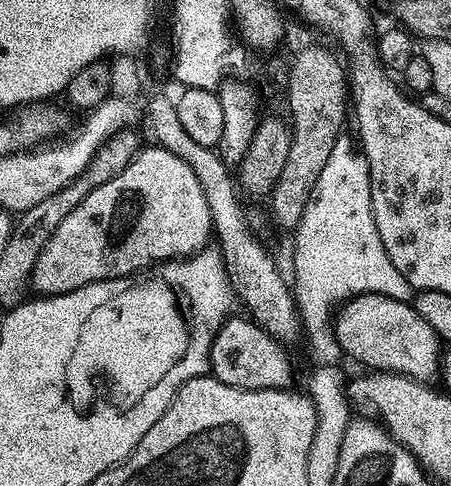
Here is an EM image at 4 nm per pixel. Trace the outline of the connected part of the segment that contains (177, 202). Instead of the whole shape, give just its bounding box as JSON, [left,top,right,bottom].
[31,147,214,297]

